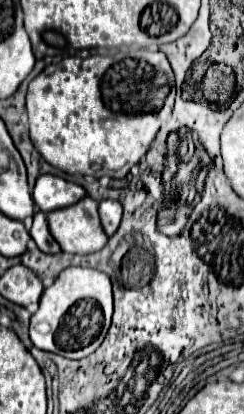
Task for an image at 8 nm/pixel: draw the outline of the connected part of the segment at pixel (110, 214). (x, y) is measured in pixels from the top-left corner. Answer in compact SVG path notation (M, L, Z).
M114 199L100 201L100 219L102 219L104 231L108 235L114 235L120 227L120 221L122 221L122 203L114 201Z

